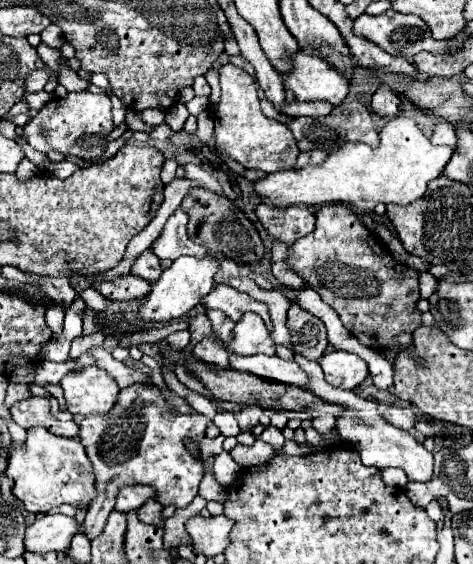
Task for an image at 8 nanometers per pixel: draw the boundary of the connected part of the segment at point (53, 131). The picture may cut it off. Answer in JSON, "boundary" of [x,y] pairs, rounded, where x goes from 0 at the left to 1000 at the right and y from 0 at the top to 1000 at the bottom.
{"boundary":[[[148,163],[140,174],[110,174],[55,223],[51,223],[51,245],[68,262],[80,270],[101,273],[106,266],[123,266],[131,273],[165,277],[173,284],[203,284],[216,277],[216,270],[228,259],[228,238],[237,234],[237,184],[224,167],[195,167],[195,163]]]}

